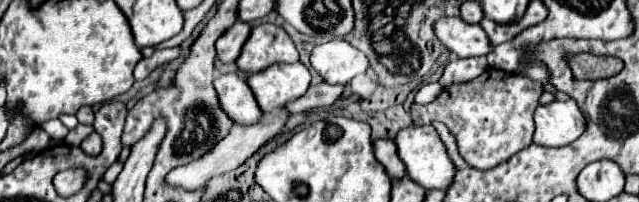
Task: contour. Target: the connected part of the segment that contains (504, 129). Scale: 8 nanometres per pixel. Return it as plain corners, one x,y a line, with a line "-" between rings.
487,68
481,76
477,76
477,80
443,88
441,94
429,104
415,102
411,106
411,116
415,126
431,124
435,120
449,126
457,138
459,152
465,162
477,170
487,170
509,160
515,152
527,148
533,142
533,112
539,106
541,94
543,84
539,82
513,76
511,72
497,68

